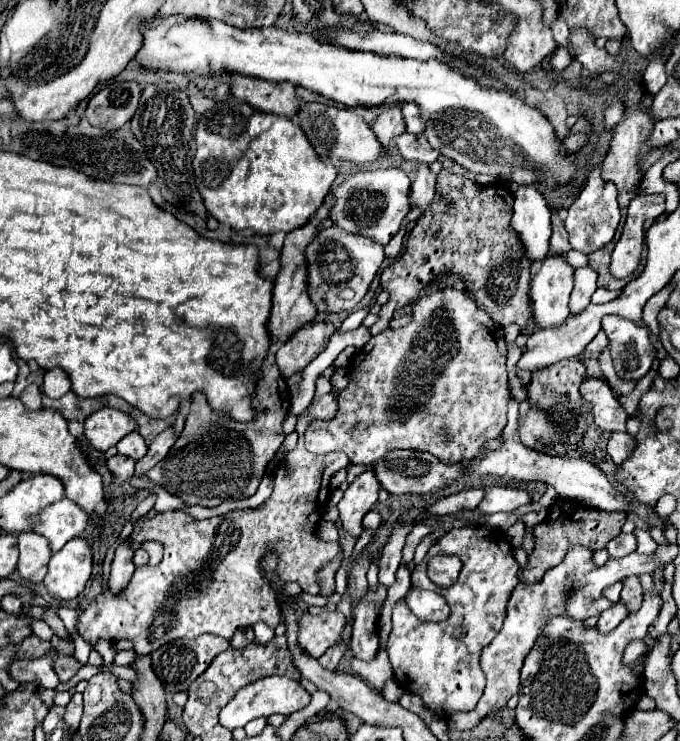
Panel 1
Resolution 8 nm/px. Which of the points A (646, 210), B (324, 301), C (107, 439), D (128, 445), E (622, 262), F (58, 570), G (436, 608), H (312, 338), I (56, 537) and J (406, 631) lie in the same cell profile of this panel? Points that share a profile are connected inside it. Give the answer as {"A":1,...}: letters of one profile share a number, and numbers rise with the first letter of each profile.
{"A":1,"B":2,"C":3,"D":4,"E":1,"F":5,"G":6,"H":7,"I":8,"J":9}

